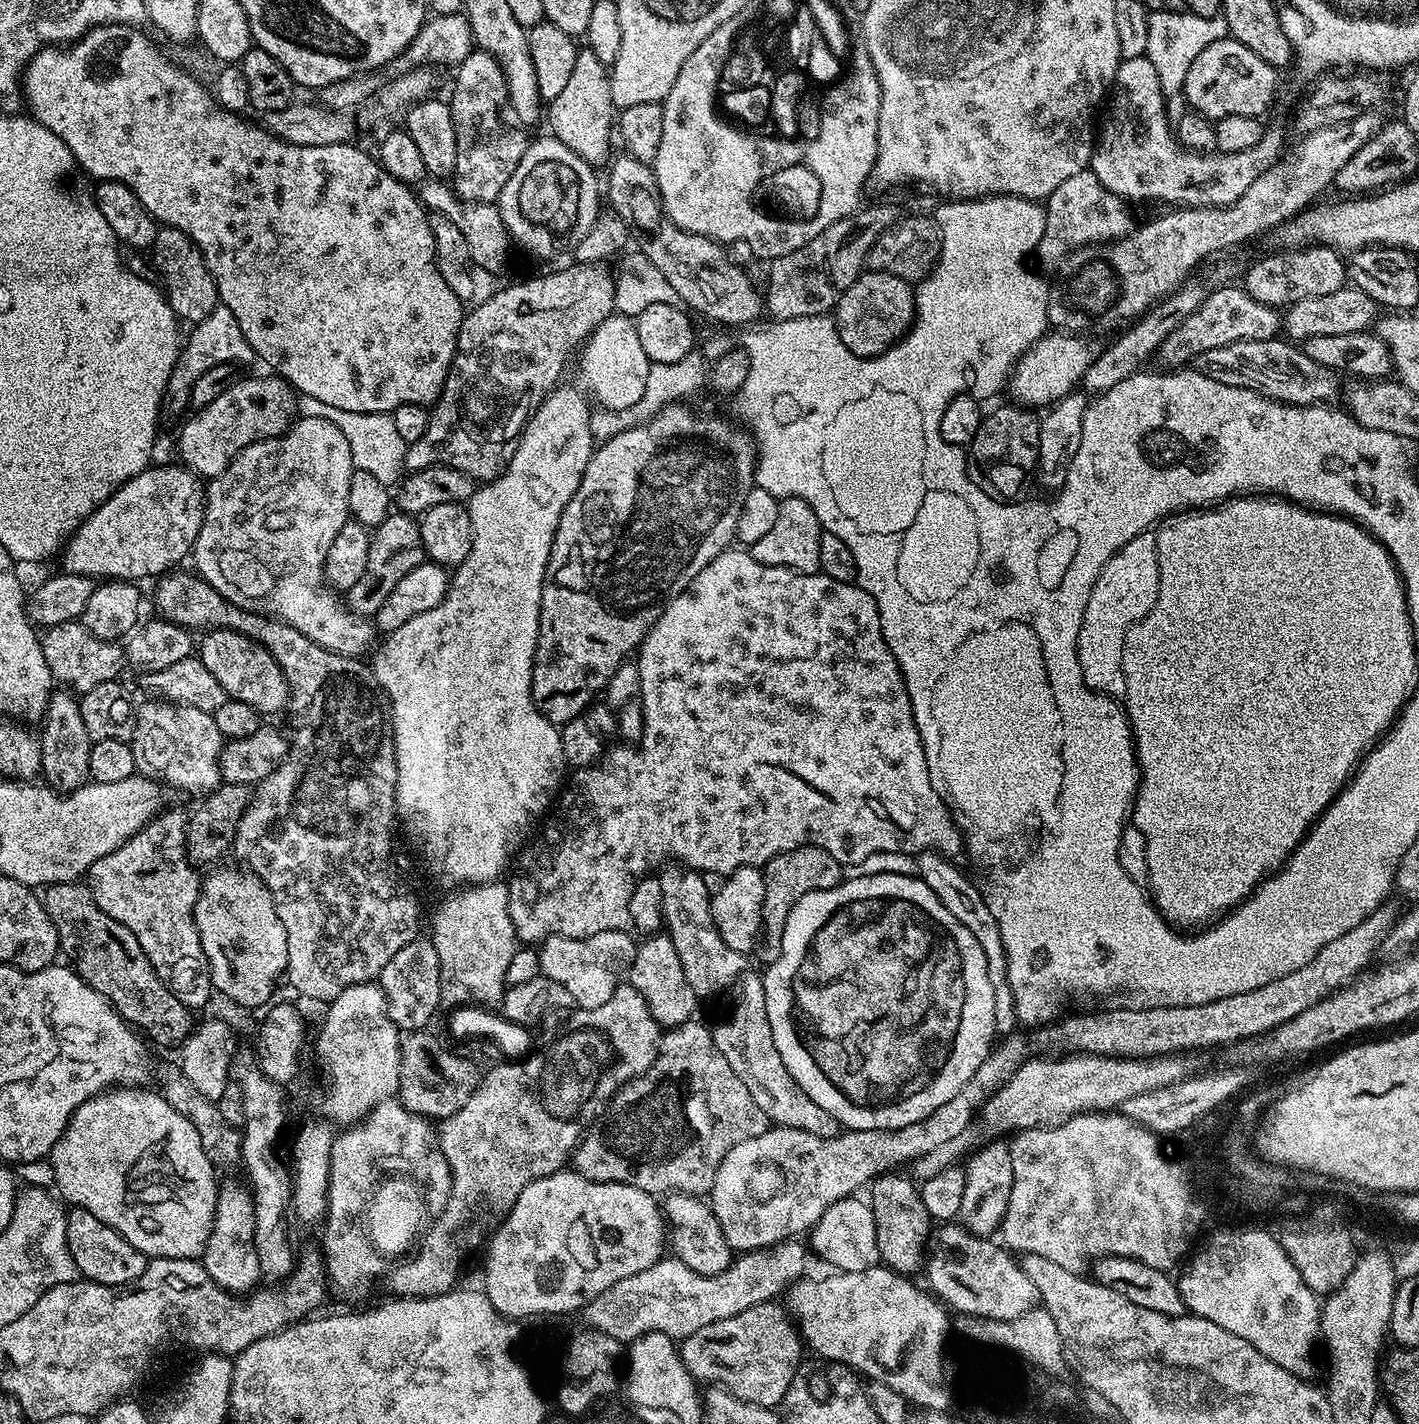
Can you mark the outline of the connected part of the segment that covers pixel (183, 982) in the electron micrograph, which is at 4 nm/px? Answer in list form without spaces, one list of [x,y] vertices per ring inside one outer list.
[[[164,810],[153,816],[145,828],[138,830],[138,834],[118,846],[118,850],[106,854],[106,858],[98,858],[98,862],[94,862],[86,874],[86,883],[97,905],[115,921],[126,926],[134,938],[138,938],[138,946],[142,946],[146,958],[150,958],[164,985],[188,1008],[199,1010],[214,996],[214,989],[212,971],[208,969],[208,959],[202,950],[194,918],[196,903],[202,891],[201,873],[195,871],[199,872],[188,859],[188,816]]]

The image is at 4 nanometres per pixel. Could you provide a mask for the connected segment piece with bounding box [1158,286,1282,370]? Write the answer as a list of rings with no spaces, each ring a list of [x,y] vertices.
[[[1225,286],[1209,292],[1208,297],[1166,338],[1158,349],[1158,359],[1168,370],[1180,370],[1191,365],[1198,354],[1206,354],[1206,350],[1218,350],[1218,346],[1230,346],[1230,342],[1239,340],[1275,340],[1282,328],[1282,316],[1279,311],[1262,302],[1258,298],[1250,298],[1240,286]]]

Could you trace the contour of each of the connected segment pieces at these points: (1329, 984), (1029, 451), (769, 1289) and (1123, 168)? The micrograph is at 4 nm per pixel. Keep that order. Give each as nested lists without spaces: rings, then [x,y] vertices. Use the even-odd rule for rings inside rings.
[[[1392,902],[1380,904],[1369,916],[1362,918],[1358,926],[1334,938],[1334,942],[1326,942],[1326,946],[1322,946],[1322,950],[1318,950],[1318,954],[1314,954],[1306,966],[1298,966],[1298,970],[1290,970],[1290,974],[1274,982],[1266,982],[1266,986],[1258,986],[1258,990],[1230,994],[1230,998],[1218,998],[1202,1006],[1131,1006],[1096,1012],[1093,1016],[1068,1016],[1057,1028],[1047,1029],[1048,1040],[1064,1054],[1143,1058],[1182,1054],[1190,1051],[1190,1048],[1212,1048],[1218,1044],[1236,1044],[1239,1040],[1250,1042],[1262,1038],[1282,1022],[1302,1014],[1302,1010],[1310,1010],[1310,1006],[1322,1002],[1345,984],[1357,979],[1373,963],[1371,960],[1375,958],[1376,951],[1379,953],[1383,949],[1397,919],[1398,911]]]
[[[1008,402],[1005,408],[996,408],[992,413],[985,415],[978,426],[978,434],[974,434],[970,445],[970,459],[968,462],[968,477],[976,483],[986,494],[990,494],[995,500],[1016,502],[1028,488],[1028,480],[1020,476],[1020,472],[1028,472],[1037,467],[1039,458],[1039,428],[1041,417],[1032,413],[1024,406],[1017,406]]]
[[[799,1239],[784,1240],[770,1248],[758,1248],[755,1252],[745,1252],[733,1259],[728,1269],[717,1276],[695,1273],[689,1266],[675,1258],[661,1258],[650,1270],[642,1270],[638,1274],[630,1274],[630,1278],[622,1278],[622,1282],[614,1282],[610,1290],[598,1294],[591,1300],[586,1309],[589,1329],[605,1332],[617,1342],[631,1342],[648,1332],[661,1332],[673,1338],[683,1338],[694,1334],[694,1330],[702,1330],[702,1326],[710,1326],[710,1322],[718,1322],[722,1318],[734,1318],[734,1314],[742,1314],[742,1310],[750,1310],[750,1306],[766,1304],[777,1299],[776,1296],[792,1287],[805,1275],[804,1267],[808,1264],[810,1252]]]
[[[1145,55],[1129,60],[1121,59],[1114,87],[1110,92],[1112,105],[1108,108],[1108,117],[1104,120],[1104,129],[1099,129],[1098,139],[1092,149],[1090,169],[1097,176],[1107,192],[1127,202],[1133,200],[1165,200],[1168,206],[1186,208],[1225,208],[1228,204],[1238,202],[1253,182],[1268,169],[1258,158],[1256,150],[1241,152],[1221,152],[1211,154],[1189,152],[1174,135],[1173,125],[1166,115],[1166,88],[1160,82],[1160,75]]]

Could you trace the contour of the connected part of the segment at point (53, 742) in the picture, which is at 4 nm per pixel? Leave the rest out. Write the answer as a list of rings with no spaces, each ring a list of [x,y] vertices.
[[[64,690],[53,691],[48,699],[48,710],[44,713],[42,727],[44,729],[38,732],[40,770],[48,787],[63,794],[89,783],[90,750],[94,741],[82,722],[79,699]]]

